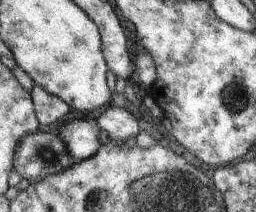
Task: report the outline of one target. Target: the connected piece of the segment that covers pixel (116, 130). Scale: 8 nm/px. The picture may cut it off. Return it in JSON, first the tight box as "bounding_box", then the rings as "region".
{"bounding_box":[95,105,140,143],"region":[[[110,105],[95,121],[100,129],[108,132],[113,142],[134,143],[140,132],[138,120],[122,105]]]}

